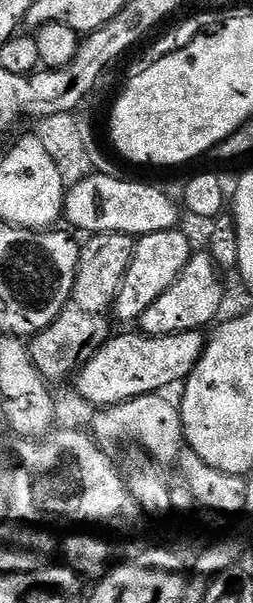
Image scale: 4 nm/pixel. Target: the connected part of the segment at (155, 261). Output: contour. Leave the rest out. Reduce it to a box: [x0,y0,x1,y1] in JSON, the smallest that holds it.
[113,228,193,322]

